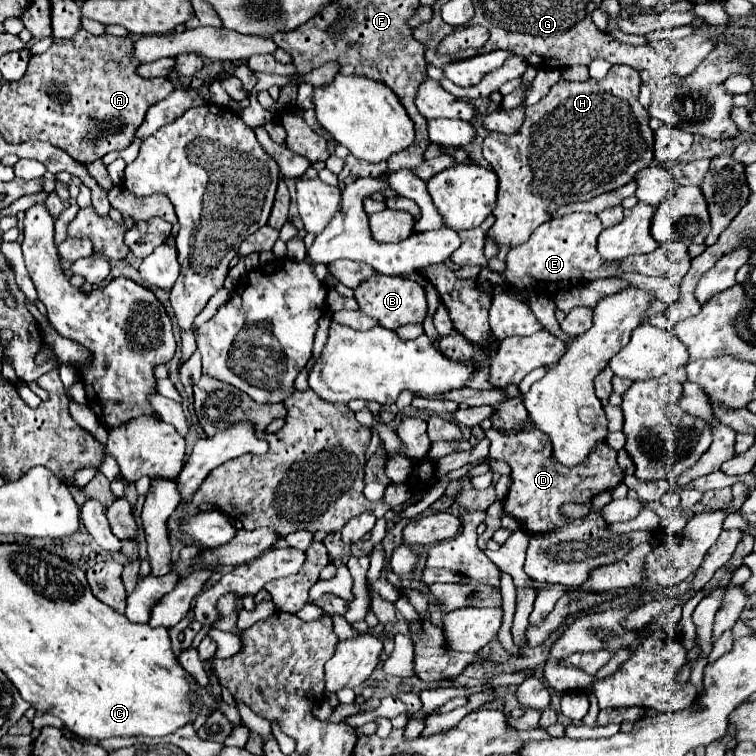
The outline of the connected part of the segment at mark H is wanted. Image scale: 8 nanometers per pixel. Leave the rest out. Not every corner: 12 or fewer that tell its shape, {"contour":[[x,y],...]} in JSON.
{"contour":[[640,75],[558,81],[492,131],[498,247],[654,161]]}

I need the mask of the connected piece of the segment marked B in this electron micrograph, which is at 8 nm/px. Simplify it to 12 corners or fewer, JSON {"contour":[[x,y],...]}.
{"contour":[[399,276],[364,281],[354,299],[396,331],[426,317],[424,289]]}

